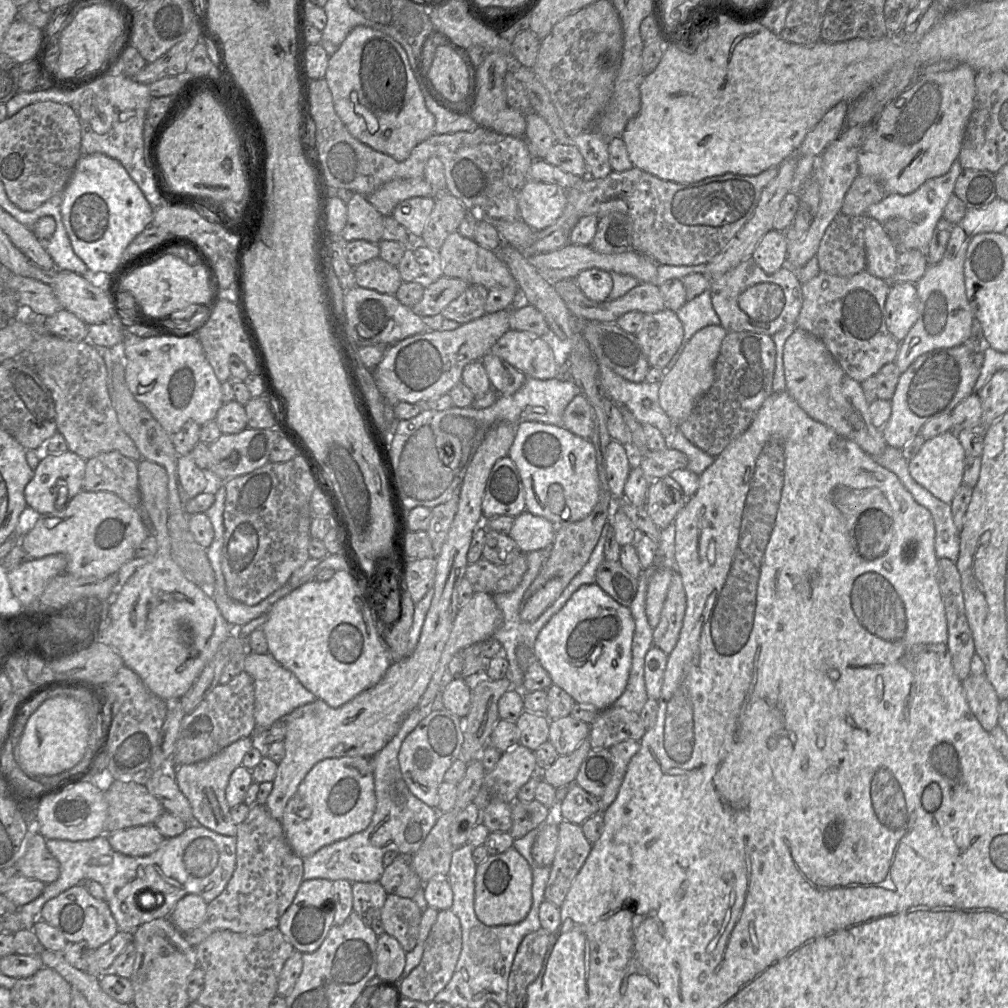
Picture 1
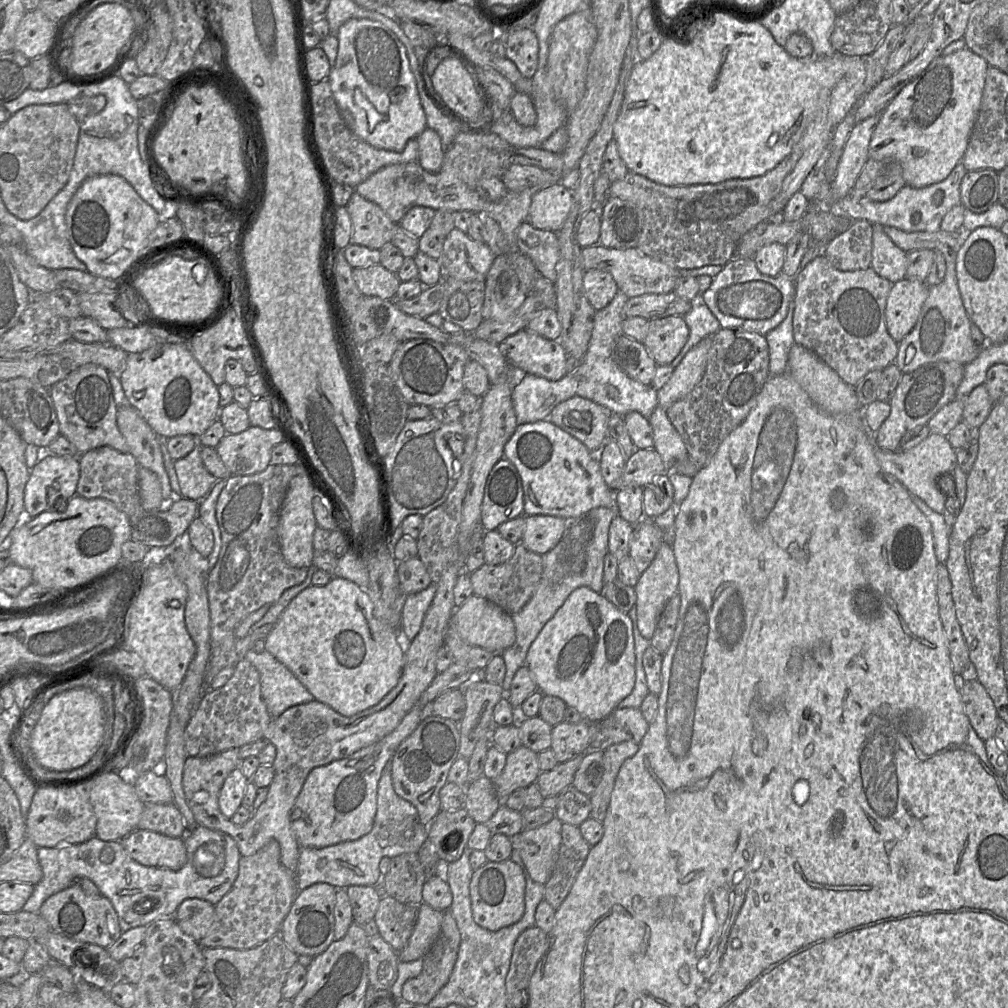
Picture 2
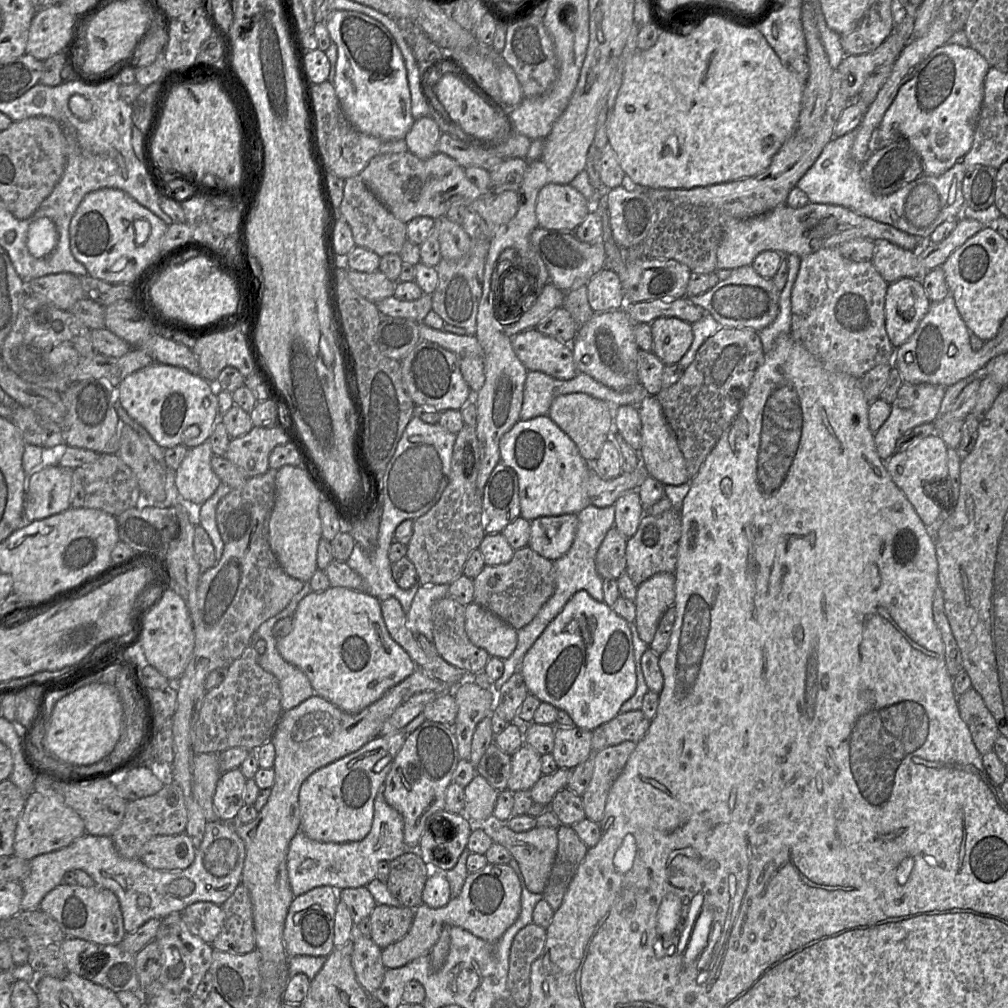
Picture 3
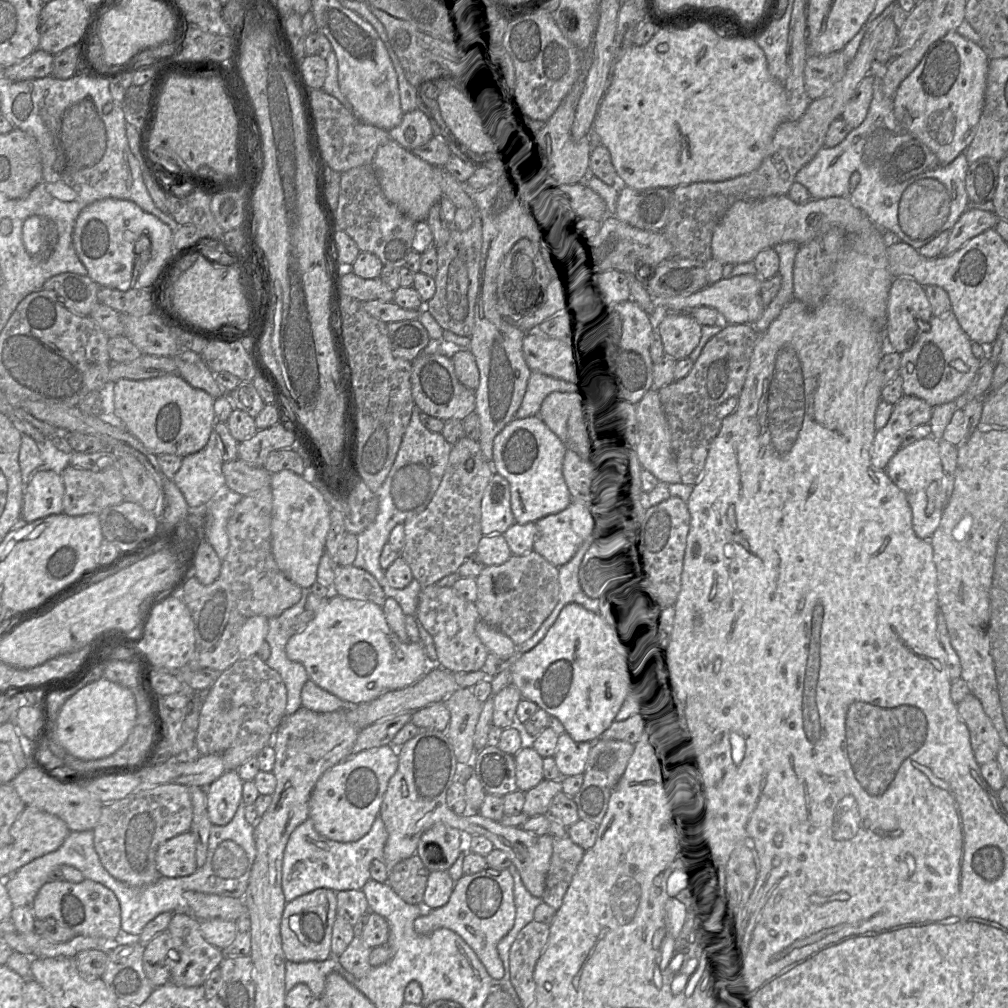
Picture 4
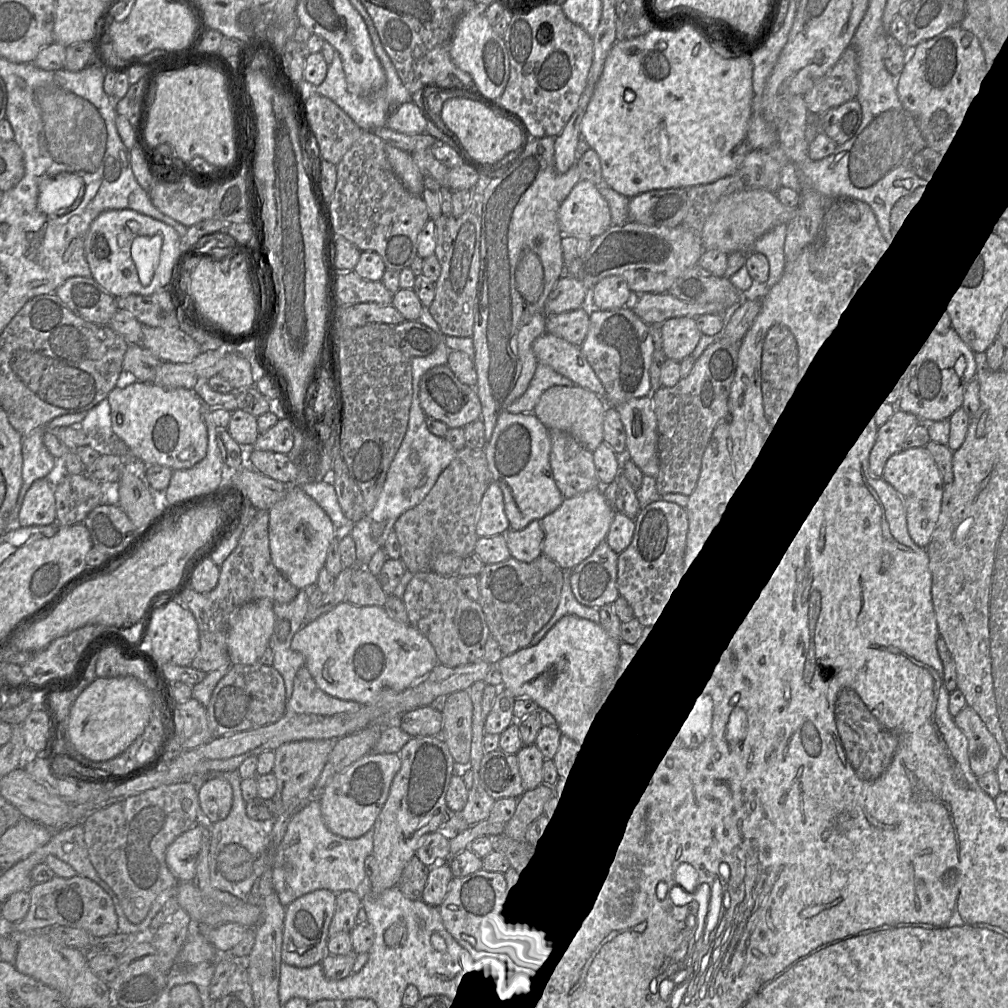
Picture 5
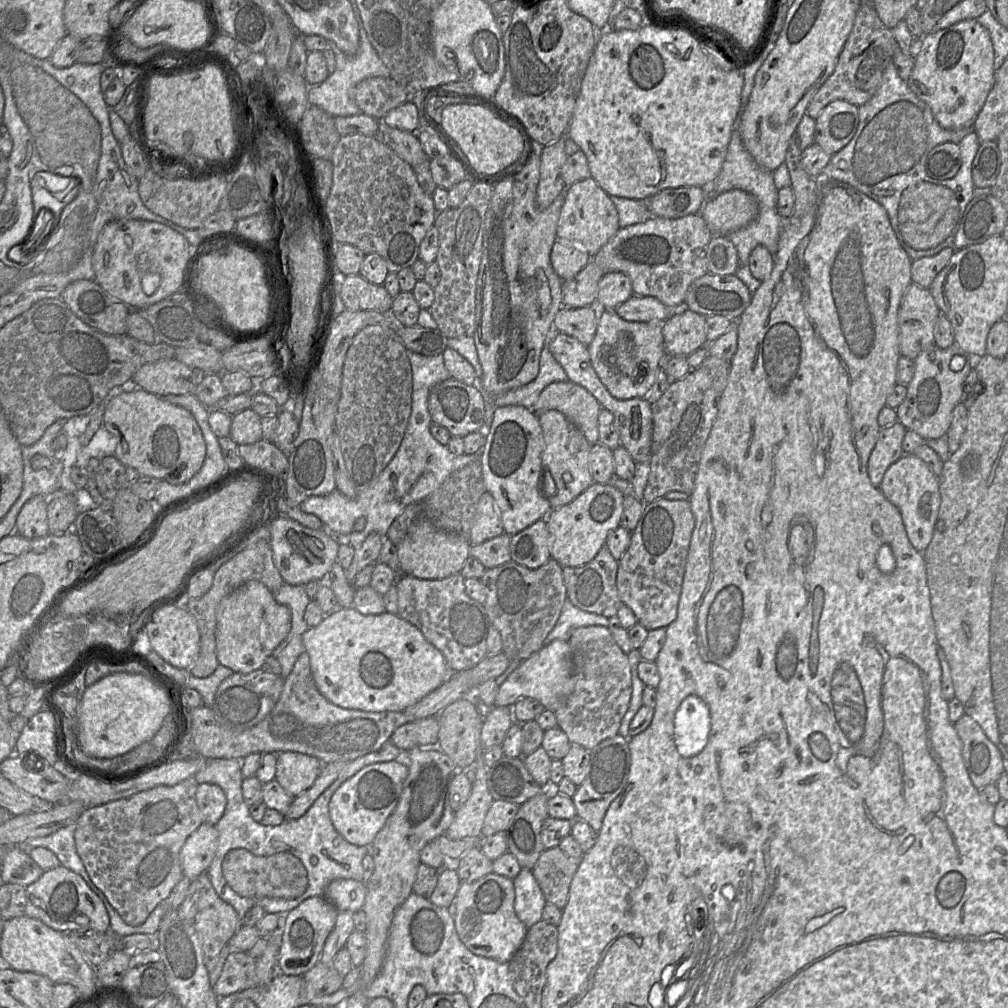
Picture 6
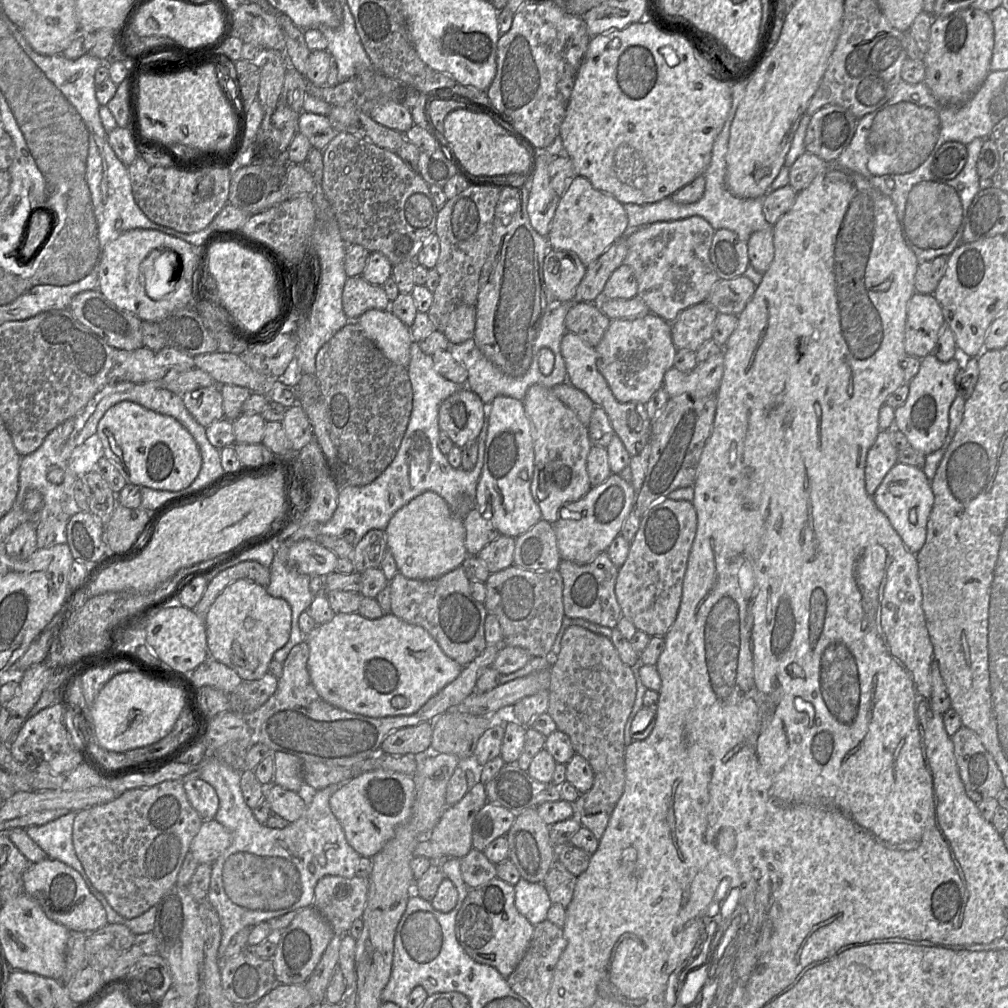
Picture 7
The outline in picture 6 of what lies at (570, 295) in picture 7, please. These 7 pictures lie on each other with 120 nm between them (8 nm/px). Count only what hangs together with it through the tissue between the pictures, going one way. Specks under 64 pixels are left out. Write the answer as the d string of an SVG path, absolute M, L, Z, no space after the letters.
M557 238L550 253L551 265L563 281L575 277L591 259L584 249L565 238Z

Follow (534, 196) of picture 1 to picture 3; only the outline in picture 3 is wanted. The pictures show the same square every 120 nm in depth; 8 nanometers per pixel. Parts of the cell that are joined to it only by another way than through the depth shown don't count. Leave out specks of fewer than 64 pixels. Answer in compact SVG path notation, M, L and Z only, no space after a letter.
M550 183L540 190L535 212L539 227L574 232L590 212L590 203L570 184Z

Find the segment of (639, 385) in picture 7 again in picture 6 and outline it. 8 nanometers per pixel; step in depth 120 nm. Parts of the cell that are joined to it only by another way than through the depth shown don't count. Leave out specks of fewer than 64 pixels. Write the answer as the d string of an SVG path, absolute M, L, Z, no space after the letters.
M599 309L597 331L588 351L594 370L613 397L620 400L646 398L661 369L660 360L666 354L662 323L630 322L619 317L615 310Z

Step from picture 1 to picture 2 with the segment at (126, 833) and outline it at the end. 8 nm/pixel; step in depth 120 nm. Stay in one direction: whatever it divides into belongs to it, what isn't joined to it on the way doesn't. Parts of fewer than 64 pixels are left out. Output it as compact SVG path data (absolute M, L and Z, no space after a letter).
M135 829L122 840L128 854L147 867L181 869L187 861L183 838L173 838L150 830Z

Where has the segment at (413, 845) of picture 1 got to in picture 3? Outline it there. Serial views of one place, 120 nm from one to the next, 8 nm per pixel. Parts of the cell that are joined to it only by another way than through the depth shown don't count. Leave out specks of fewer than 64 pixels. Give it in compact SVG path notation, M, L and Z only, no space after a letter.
M379 792L374 802L372 828L364 839L356 842L319 842L309 838L301 830L291 839L287 854L289 884L294 897L302 895L319 886L331 886L337 892L345 888L367 887L377 904L399 907L402 906L402 904L390 893L386 883L377 879L378 864L382 860L390 862L408 850L404 842L403 817L385 801L383 792Z

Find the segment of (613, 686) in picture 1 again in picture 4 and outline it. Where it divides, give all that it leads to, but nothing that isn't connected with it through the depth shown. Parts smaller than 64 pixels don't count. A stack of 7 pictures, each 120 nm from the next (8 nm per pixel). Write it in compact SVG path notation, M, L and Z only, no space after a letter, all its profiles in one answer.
M570 603L563 607L555 623L550 627L545 637L531 650L516 655L516 657L509 663L509 669L511 674L511 683L514 684L522 699L528 699L536 703L540 709L544 709L549 716L554 715L559 718L565 727L565 733L576 742L595 742L598 740L602 733L610 727L615 721L616 715L621 709L629 696L632 687L632 659L631 648L629 642L629 633L620 624L620 622L614 621L609 618L604 611L596 612L588 610L578 603Z

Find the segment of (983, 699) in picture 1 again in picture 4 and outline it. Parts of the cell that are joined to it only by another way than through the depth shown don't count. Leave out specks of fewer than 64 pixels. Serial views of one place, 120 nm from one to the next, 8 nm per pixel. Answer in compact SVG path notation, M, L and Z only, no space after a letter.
M969 693L957 710L969 730L971 749L979 766L995 760L1002 741L980 701Z

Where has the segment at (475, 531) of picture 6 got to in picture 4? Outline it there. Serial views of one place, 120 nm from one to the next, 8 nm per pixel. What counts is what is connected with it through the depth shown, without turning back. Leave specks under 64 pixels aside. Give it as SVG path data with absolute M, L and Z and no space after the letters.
M494 473L481 502L483 535L503 534L515 523L511 509L511 490L508 480Z

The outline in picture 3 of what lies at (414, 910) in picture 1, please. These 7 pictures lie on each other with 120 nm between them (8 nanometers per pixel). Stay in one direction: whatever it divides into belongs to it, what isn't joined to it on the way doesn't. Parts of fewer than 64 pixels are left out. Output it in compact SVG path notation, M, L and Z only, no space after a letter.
M377 904L370 914L370 938L381 949L402 939L414 919L414 909Z

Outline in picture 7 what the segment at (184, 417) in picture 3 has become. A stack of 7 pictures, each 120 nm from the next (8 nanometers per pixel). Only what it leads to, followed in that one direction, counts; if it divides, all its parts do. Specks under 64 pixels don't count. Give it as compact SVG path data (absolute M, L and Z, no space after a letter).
M132 401L112 406L100 420L97 433L104 457L114 463L127 483L156 490L179 491L198 476L202 457L197 442L175 418L149 410Z

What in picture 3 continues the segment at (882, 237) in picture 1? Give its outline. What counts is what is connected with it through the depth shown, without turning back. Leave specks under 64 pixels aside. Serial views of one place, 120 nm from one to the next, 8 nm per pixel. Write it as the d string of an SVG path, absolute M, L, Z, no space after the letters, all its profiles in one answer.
M884 239L875 240L871 261L888 284L901 278L922 278L925 274L917 251L903 249Z

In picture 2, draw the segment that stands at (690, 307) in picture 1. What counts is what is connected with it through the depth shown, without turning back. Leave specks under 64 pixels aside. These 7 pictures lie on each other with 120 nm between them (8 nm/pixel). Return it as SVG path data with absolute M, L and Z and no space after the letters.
M700 300L693 301L692 308L682 316L689 329L689 337L676 358L670 363L674 369L682 361L686 353L704 337L712 336L720 328L718 319L713 315L705 303Z

